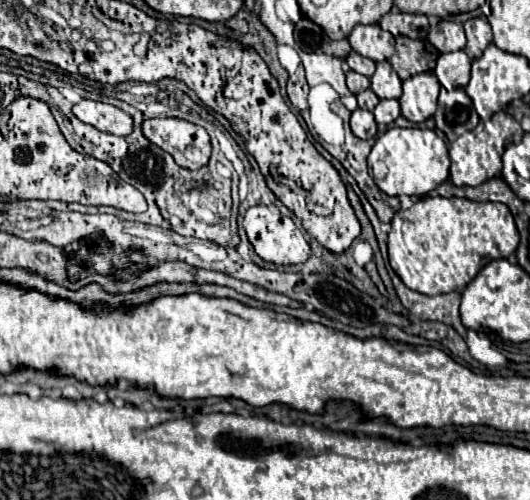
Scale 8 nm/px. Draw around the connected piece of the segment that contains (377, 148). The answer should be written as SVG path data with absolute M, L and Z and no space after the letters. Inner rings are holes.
M410 127L410 129L388 129L374 145L368 165L372 169L376 185L390 197L400 197L400 195L428 195L434 191L440 183L444 183L449 178L450 157L448 147L443 139L440 139L434 131L430 129L420 129L420 127ZM382 165L386 165L388 173L382 179Z

